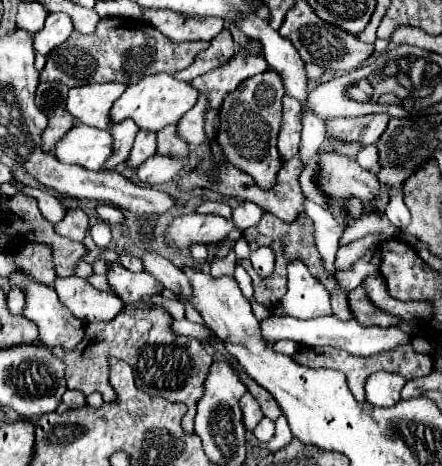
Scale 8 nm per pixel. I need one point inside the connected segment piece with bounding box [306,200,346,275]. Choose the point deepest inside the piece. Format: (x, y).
(329, 233)

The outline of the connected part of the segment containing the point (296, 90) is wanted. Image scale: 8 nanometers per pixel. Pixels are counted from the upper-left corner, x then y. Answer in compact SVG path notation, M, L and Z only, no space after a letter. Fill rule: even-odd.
M256 14L244 18L238 28L248 36L248 38L258 38L264 46L264 56L268 64L280 74L284 92L290 98L296 100L306 100L308 94L308 78L304 70L302 58L298 58L298 52L294 50L292 42L288 38L282 38L270 24Z

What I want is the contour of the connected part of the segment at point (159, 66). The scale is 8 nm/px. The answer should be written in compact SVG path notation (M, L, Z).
M102 18L94 34L72 32L70 38L54 48L46 56L46 66L40 72L42 82L60 82L66 86L84 86L84 84L104 84L104 82L126 82L136 84L146 74L168 72L174 74L182 68L188 68L196 54L206 50L208 42L186 42L174 44L162 32L154 30L148 22L134 18Z

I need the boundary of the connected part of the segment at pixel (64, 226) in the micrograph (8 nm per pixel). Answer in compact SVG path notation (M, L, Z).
M76 210L76 212L68 212L58 224L56 224L56 232L60 236L66 236L66 238L72 238L72 240L84 240L86 236L86 230L88 230L88 216L86 212L82 210Z

